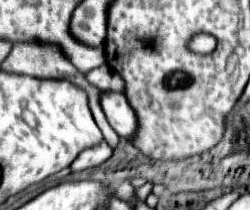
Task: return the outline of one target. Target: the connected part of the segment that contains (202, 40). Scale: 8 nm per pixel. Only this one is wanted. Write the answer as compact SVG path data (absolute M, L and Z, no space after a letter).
M195 34L187 42L187 48L195 54L209 54L209 52L215 50L215 44L217 44L217 40L211 34Z

